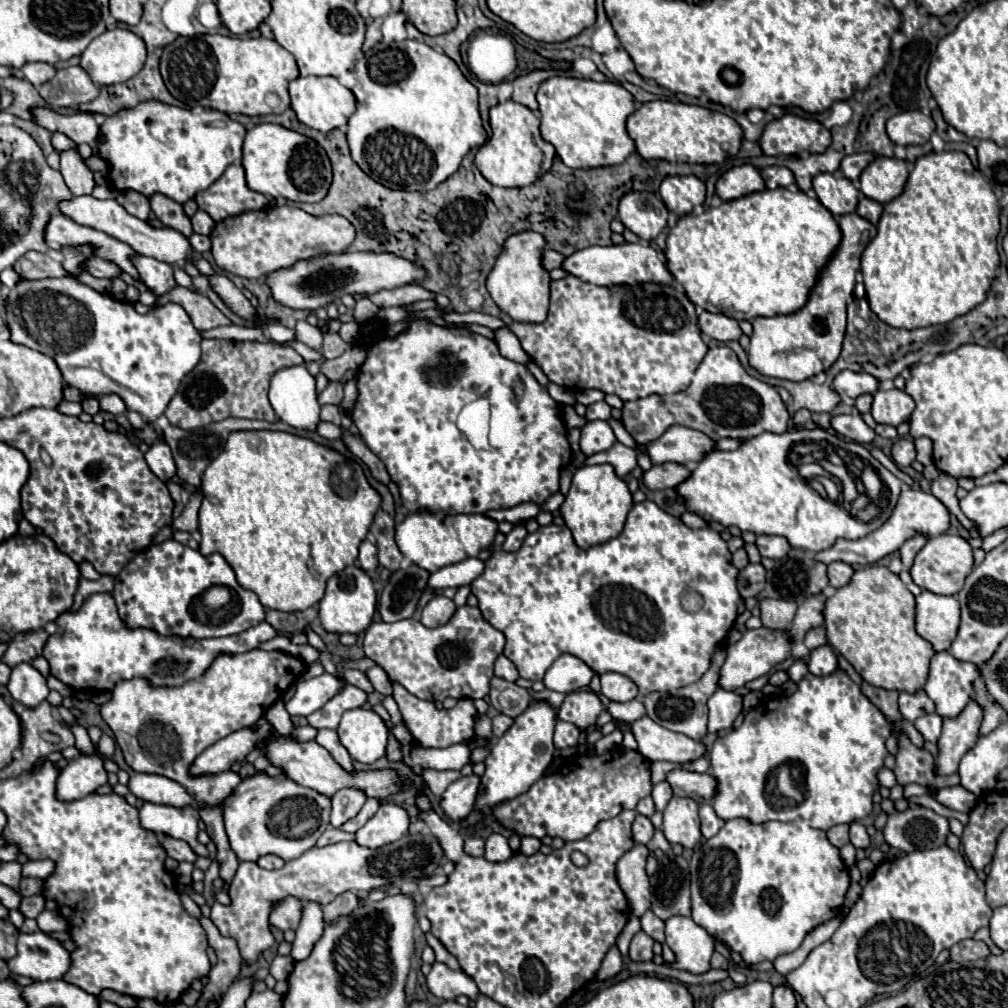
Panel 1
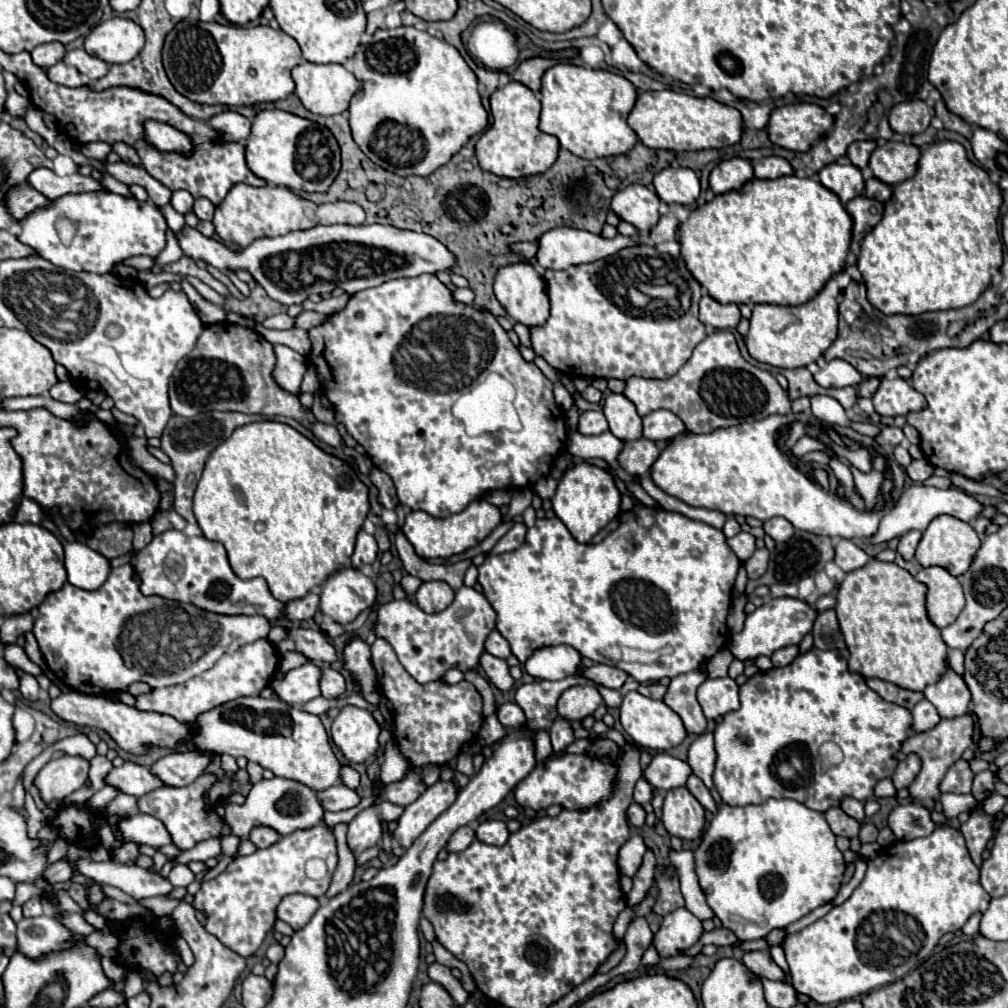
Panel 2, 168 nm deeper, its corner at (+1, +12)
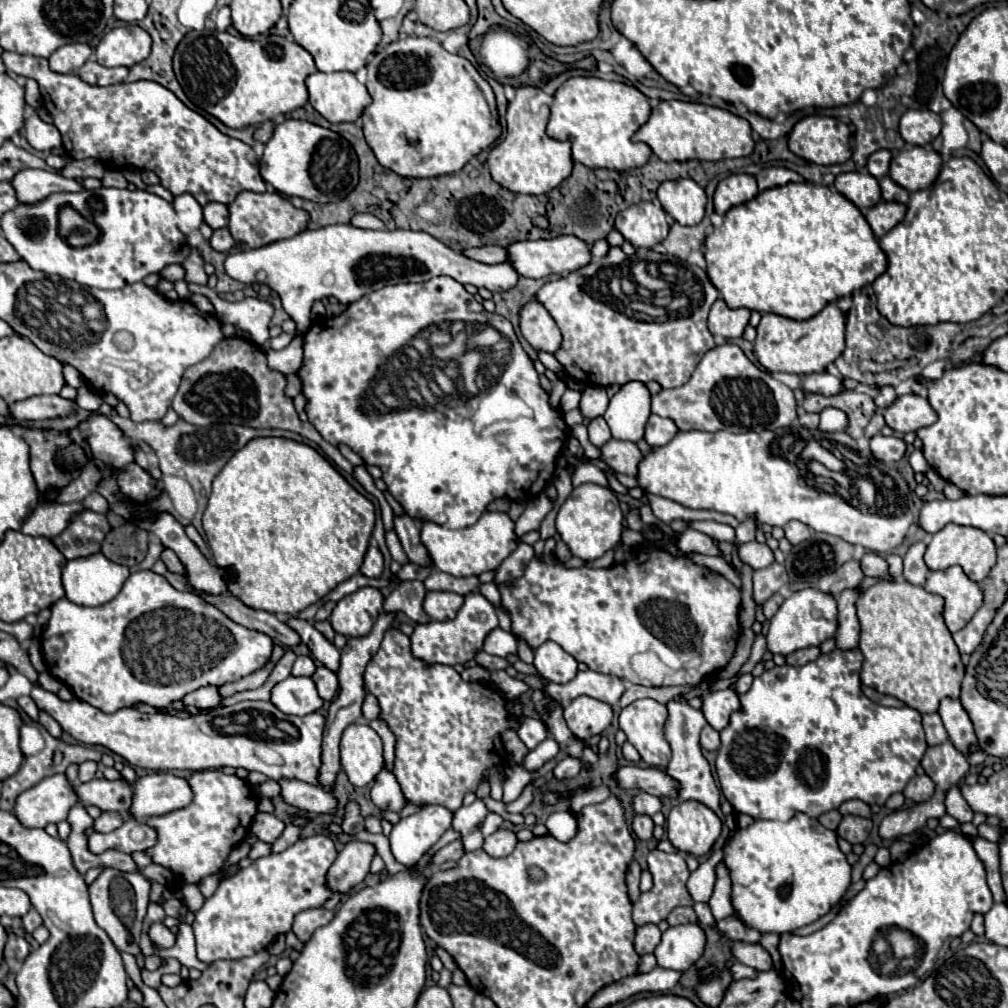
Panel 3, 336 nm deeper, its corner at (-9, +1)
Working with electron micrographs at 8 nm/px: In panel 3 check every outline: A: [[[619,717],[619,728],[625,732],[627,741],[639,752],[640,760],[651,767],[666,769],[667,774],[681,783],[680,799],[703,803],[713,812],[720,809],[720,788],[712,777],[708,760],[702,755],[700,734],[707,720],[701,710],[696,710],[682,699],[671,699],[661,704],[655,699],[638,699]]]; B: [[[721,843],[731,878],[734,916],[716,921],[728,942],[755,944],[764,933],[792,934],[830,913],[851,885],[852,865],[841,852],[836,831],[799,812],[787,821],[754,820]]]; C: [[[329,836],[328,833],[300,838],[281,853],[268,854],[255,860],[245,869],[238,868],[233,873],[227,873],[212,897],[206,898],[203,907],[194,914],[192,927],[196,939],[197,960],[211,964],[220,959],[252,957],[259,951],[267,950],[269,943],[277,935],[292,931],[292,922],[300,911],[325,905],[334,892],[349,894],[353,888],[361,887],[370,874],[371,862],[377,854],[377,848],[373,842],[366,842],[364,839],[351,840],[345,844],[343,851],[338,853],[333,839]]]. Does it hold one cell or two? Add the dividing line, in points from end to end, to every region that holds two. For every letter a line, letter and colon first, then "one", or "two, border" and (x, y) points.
A: two, border (666, 704), (665, 737), (671, 752), (666, 768)
B: two, border (733, 916), (750, 928), (754, 928), (762, 933)
C: two, border (338, 853), (330, 865), (326, 876), (326, 883), (333, 892)

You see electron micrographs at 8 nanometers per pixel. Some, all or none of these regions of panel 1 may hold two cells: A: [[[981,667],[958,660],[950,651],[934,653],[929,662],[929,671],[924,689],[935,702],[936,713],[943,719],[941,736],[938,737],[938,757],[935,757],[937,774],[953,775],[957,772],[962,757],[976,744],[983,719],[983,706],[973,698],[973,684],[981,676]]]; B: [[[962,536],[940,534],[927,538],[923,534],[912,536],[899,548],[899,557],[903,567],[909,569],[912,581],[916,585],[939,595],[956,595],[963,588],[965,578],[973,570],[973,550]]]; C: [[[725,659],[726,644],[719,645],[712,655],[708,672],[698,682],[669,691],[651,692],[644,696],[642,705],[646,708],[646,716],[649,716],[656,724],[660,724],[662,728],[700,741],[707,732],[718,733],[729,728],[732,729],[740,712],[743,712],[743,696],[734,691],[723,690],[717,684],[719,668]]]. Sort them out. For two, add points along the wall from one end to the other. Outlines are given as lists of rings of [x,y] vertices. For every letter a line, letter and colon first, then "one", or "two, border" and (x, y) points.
A: two, border (972, 696), (956, 715), (942, 718)
B: two, border (928, 538), (913, 557), (909, 569)
C: two, border (718, 686), (706, 702), (707, 731)

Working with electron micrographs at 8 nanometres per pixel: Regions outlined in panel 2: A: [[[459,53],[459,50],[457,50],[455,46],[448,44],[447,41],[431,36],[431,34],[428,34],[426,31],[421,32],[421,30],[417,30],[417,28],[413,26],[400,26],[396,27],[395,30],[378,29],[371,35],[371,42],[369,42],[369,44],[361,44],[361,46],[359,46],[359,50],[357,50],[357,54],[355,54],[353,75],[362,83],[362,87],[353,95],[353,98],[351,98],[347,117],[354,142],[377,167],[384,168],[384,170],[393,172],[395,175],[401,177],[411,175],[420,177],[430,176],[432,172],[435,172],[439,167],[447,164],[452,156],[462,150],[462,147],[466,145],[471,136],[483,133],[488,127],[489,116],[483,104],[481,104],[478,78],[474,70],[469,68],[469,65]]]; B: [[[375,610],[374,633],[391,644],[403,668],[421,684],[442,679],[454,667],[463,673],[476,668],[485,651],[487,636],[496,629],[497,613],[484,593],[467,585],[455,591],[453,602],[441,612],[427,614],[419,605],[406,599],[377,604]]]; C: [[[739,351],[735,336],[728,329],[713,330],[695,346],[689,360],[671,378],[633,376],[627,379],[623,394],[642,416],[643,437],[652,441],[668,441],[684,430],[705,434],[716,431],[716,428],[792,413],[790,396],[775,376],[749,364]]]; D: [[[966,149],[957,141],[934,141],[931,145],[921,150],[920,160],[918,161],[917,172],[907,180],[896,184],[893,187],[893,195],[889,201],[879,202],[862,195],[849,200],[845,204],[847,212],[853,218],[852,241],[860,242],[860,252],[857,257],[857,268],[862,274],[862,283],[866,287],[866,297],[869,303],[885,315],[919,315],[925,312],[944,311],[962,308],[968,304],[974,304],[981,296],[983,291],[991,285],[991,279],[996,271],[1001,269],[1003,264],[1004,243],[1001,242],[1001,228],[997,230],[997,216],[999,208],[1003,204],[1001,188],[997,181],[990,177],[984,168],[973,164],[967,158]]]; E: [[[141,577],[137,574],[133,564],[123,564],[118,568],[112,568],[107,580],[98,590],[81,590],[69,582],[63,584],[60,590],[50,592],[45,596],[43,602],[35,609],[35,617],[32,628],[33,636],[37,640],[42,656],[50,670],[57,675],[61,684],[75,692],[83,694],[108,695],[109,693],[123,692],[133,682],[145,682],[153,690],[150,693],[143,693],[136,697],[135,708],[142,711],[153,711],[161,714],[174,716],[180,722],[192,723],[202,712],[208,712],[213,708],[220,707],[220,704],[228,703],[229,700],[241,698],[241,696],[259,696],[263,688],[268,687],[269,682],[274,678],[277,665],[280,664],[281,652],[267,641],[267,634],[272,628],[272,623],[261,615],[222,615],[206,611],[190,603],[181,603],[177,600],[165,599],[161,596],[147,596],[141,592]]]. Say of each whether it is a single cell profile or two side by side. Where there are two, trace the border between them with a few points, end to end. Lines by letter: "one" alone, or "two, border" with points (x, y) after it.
A: one
B: one
C: two, border (642, 417), (649, 411), (661, 408), (668, 409), (681, 420), (686, 429)
D: two, border (884, 203), (880, 219), (862, 238), (861, 242)
E: two, border (266, 639), (256, 639), (225, 653), (209, 669), (185, 681), (153, 689)

